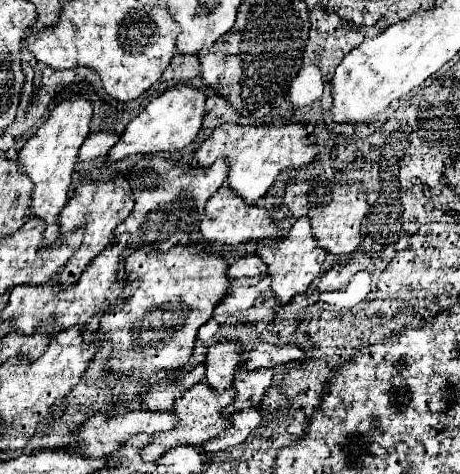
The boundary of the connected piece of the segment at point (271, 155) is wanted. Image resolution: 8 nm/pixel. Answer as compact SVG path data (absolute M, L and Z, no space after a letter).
M273 121L269 127L265 125L237 125L237 123L225 123L213 131L211 137L207 137L201 147L193 153L193 159L189 161L189 167L209 167L217 157L225 157L229 163L229 189L235 191L243 201L257 205L257 201L267 193L267 189L273 185L275 177L281 171L287 169L299 169L313 161L317 155L317 149L307 143L307 129L305 125L289 125L285 121Z

